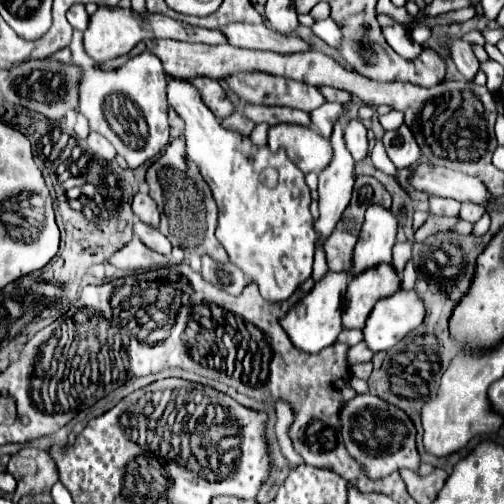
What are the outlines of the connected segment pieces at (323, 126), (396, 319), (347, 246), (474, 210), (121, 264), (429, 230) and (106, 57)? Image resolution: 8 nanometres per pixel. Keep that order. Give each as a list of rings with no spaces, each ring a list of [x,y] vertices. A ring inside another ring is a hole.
[[[327,102],[323,104],[319,110],[311,112],[311,120],[313,120],[313,128],[323,136],[329,138],[333,132],[333,126],[337,120],[341,120],[345,116],[345,104],[339,102]]]
[[[397,290],[387,296],[387,300],[375,304],[363,326],[363,340],[371,352],[389,350],[417,328],[423,322],[423,316],[425,308],[415,292]]]
[[[335,230],[325,244],[327,264],[331,272],[345,272],[347,264],[351,264],[351,248],[355,246],[355,236],[349,232]]]
[[[463,202],[463,204],[461,204],[459,216],[461,216],[463,220],[467,220],[467,222],[477,222],[483,214],[485,214],[485,208],[479,206],[479,204],[473,204],[473,202]]]
[[[133,238],[129,244],[125,244],[121,250],[117,250],[107,264],[113,264],[121,270],[139,270],[139,268],[151,268],[157,264],[165,264],[167,258],[147,248],[139,238]]]
[[[431,215],[425,223],[416,231],[415,239],[418,242],[423,242],[425,238],[437,234],[437,232],[447,232],[456,223],[460,221],[460,217],[443,217]]]
[[[97,8],[97,12],[91,16],[89,28],[83,34],[83,48],[85,52],[99,64],[111,62],[117,56],[127,54],[135,44],[141,40],[153,40],[153,38],[171,38],[181,42],[201,42],[201,44],[227,44],[227,38],[221,30],[209,30],[209,28],[197,28],[183,22],[177,22],[163,14],[135,14],[133,10],[123,8]]]

